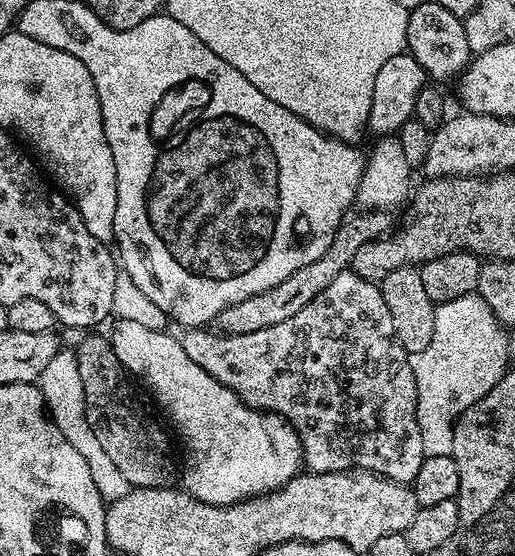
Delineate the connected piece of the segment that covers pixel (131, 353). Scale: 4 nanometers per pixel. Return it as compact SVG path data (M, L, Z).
M123 319L116 323L113 334L111 333L111 341L115 356L119 356L119 360L123 364L123 368L134 379L142 378L145 381L147 389L153 393L155 401L161 405L161 410L167 417L173 421L173 426L177 429L177 434L181 437L181 442L185 445L185 483L184 489L193 497L203 500L207 504L215 504L216 506L229 506L232 502L240 502L241 499L256 495L258 492L264 491L266 488L276 488L285 482L290 482L299 472L299 458L301 452L301 443L297 440L297 433L288 425L281 424L281 427L274 432L273 438L269 435L269 426L266 415L259 410L252 410L241 397L237 395L231 388L227 388L223 384L219 384L219 380L215 380L215 376L211 376L207 372L203 372L203 368L199 368L199 364L195 364L195 360L191 360L191 356L187 356L187 352L183 352L180 341L176 337L172 338L169 332L165 330L148 330L142 324L134 320Z

